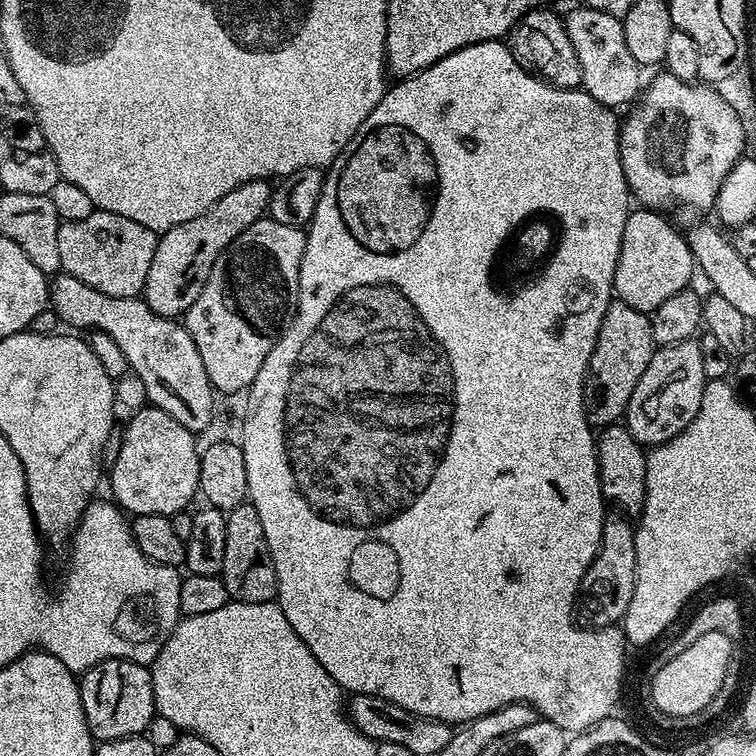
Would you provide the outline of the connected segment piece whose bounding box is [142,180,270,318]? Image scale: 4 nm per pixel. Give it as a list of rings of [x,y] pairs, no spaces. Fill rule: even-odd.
[[[251,180],[230,190],[230,194],[222,194],[222,198],[218,198],[218,202],[214,202],[214,206],[210,206],[210,210],[198,214],[198,218],[190,218],[190,222],[182,222],[163,233],[157,239],[154,262],[150,262],[150,274],[146,274],[142,293],[142,298],[150,306],[150,310],[157,312],[160,316],[183,317],[187,313],[188,307],[198,298],[198,294],[202,294],[202,286],[206,282],[208,272],[214,266],[214,262],[232,245],[234,238],[238,238],[238,234],[242,234],[242,230],[246,230],[254,222],[265,219],[269,199],[269,181]]]

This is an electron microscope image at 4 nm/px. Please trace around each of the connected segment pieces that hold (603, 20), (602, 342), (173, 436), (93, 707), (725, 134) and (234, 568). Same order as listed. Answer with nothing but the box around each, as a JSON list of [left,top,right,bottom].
[[563,6,642,110],[584,302,653,429],[110,406,200,517],[79,660,157,741],[619,70,746,212],[219,502,276,604]]

